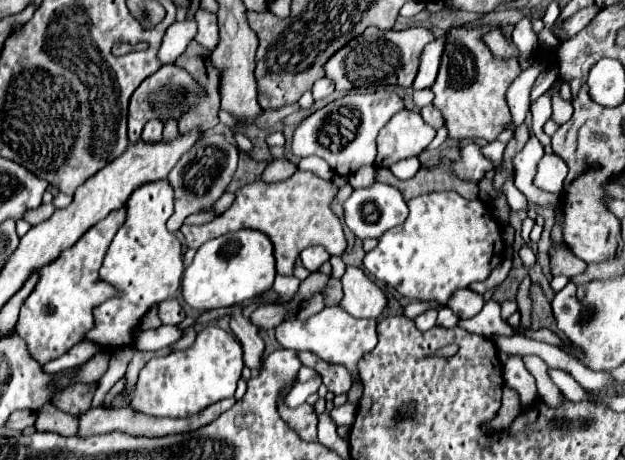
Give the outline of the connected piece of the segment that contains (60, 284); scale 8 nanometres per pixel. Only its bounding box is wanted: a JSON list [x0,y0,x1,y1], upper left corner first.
[17,207,125,363]

